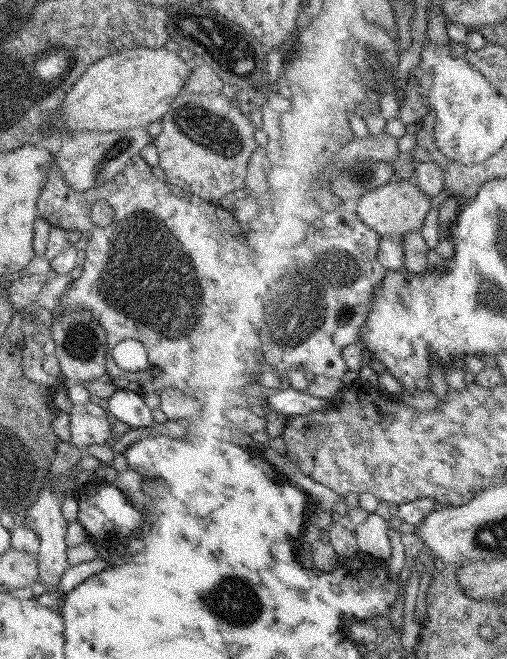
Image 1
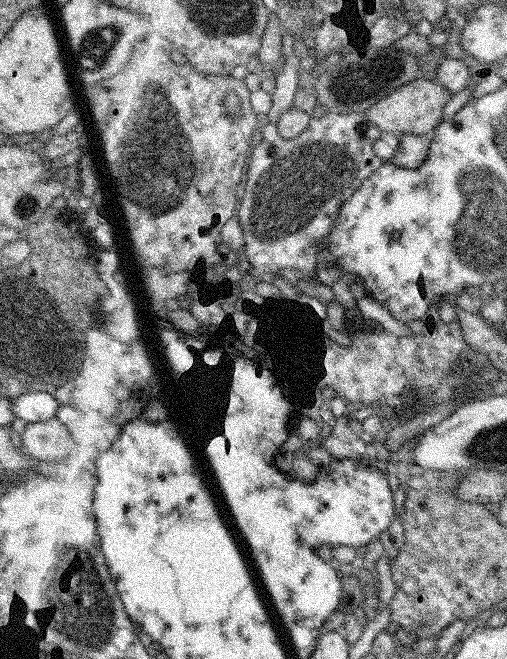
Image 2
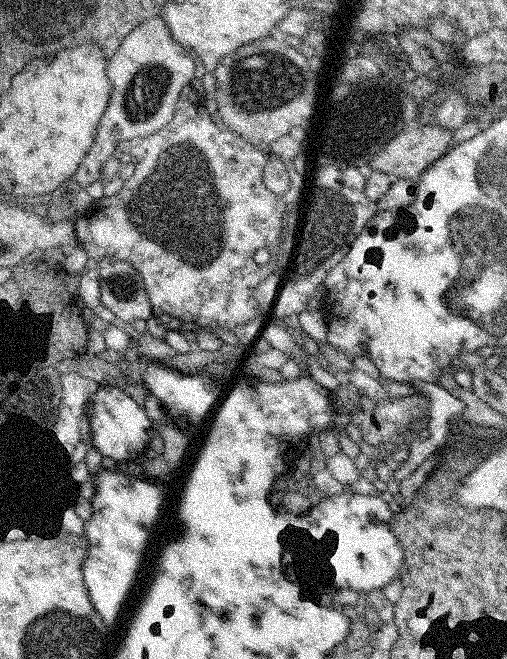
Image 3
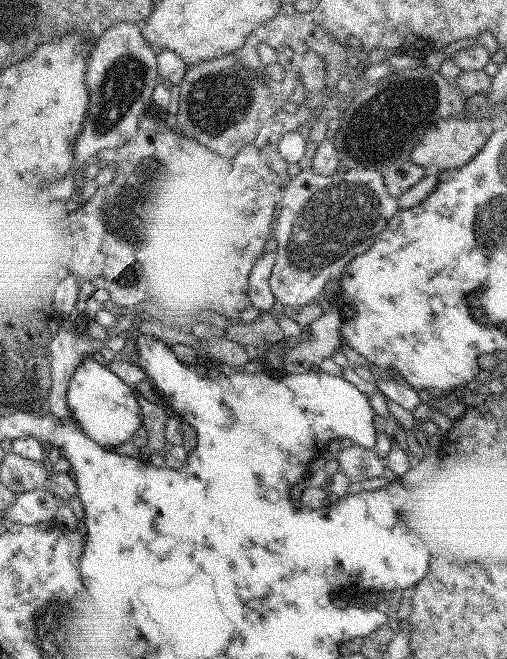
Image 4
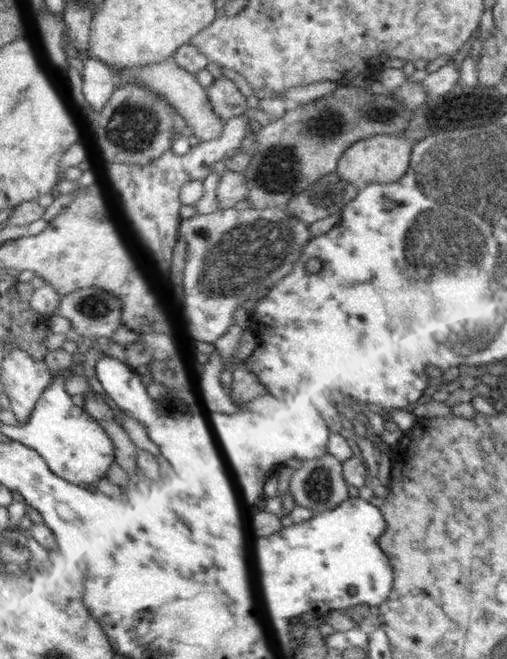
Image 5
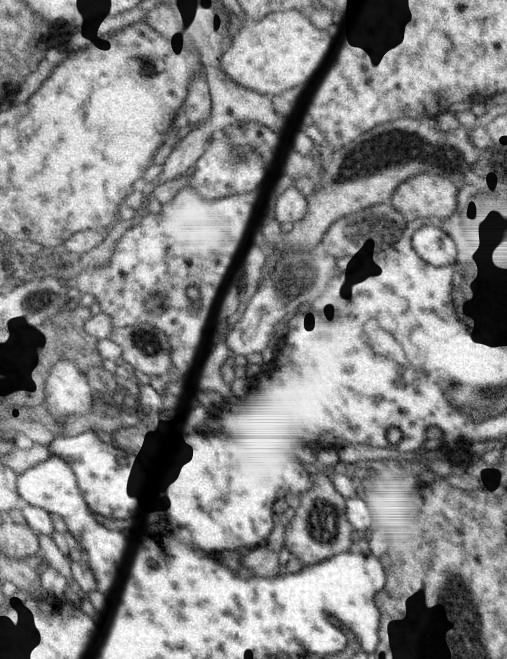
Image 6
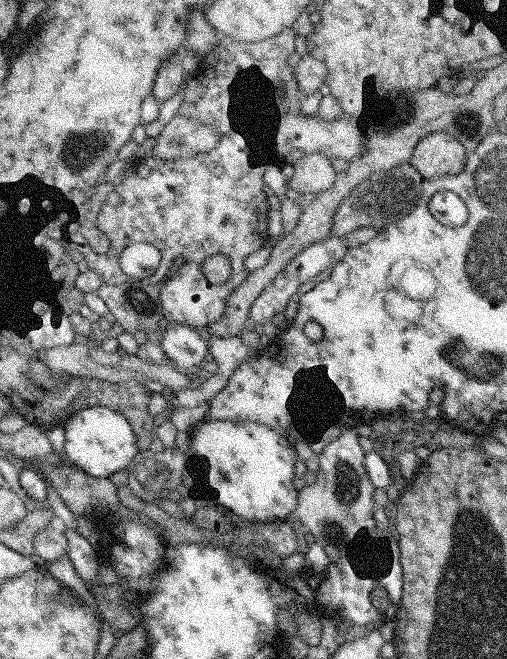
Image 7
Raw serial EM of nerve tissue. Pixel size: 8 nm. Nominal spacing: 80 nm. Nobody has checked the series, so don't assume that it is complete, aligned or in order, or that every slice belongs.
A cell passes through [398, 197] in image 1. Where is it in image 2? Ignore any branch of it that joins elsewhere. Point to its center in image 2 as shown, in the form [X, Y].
[417, 108]

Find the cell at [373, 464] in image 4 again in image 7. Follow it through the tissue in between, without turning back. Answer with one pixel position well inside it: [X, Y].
[337, 511]

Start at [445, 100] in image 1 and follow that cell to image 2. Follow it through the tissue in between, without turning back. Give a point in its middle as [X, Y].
[494, 34]

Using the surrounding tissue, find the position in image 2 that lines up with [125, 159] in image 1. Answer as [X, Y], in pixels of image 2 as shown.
[131, 41]

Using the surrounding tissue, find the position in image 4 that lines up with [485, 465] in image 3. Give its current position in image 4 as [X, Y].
[506, 455]

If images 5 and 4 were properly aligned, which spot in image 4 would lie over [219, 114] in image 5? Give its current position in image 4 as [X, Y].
[311, 83]

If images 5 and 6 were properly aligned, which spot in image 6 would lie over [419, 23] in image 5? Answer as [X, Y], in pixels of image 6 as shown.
[480, 68]

